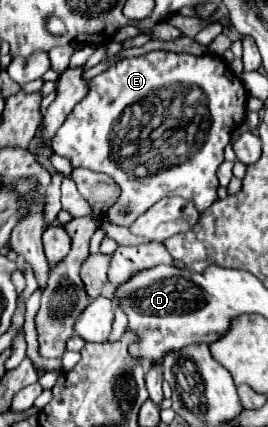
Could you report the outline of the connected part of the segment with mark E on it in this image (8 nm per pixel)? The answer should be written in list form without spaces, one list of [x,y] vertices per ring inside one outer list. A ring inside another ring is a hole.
[[[151,51],[147,55],[141,55],[141,57],[135,57],[135,59],[123,59],[119,61],[117,65],[113,65],[111,69],[107,69],[105,73],[97,75],[95,79],[91,79],[91,93],[87,93],[87,97],[83,101],[79,101],[75,105],[75,109],[67,115],[65,123],[57,129],[55,137],[51,139],[51,147],[57,155],[61,157],[67,157],[71,161],[73,167],[87,167],[95,173],[105,173],[109,175],[121,189],[121,195],[117,199],[117,209],[115,205],[111,205],[103,219],[113,223],[113,225],[123,225],[123,227],[131,227],[133,221],[143,215],[147,209],[151,209],[157,201],[165,199],[165,197],[181,197],[181,199],[187,199],[187,201],[193,201],[193,205],[199,209],[199,211],[205,211],[215,199],[217,199],[217,187],[219,187],[219,181],[217,181],[217,167],[223,163],[223,149],[225,145],[229,143],[229,137],[233,133],[233,129],[237,129],[245,117],[245,101],[247,101],[247,91],[243,87],[243,83],[233,75],[233,71],[229,69],[229,65],[217,57],[217,55],[201,55],[201,57],[195,57],[195,55],[185,55],[185,53],[167,53],[167,51]],[[119,207],[129,207],[129,215],[119,215]]]

